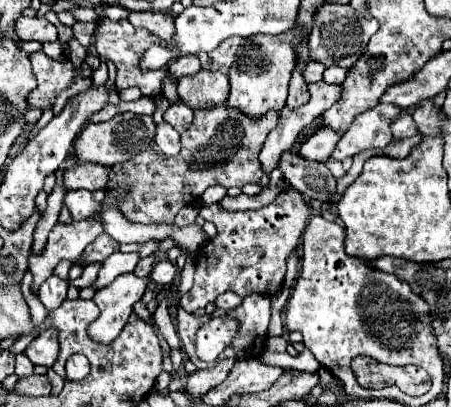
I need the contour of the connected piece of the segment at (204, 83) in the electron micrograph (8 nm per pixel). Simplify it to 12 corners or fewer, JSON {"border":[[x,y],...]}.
{"border":[[202,69],[180,77],[178,95],[192,109],[224,103],[228,77]]}

